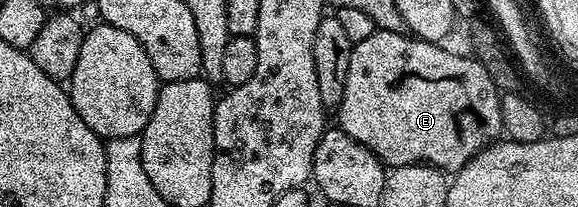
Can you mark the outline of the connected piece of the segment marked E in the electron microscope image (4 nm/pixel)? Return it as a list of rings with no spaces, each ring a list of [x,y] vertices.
[[[379,30],[372,32],[370,38],[353,44],[350,54],[350,70],[346,70],[346,90],[342,90],[342,102],[338,106],[340,131],[346,133],[350,138],[354,138],[354,142],[369,148],[381,162],[392,168],[405,167],[408,164],[430,164],[433,168],[441,169],[448,174],[459,172],[462,166],[466,166],[466,162],[473,160],[501,135],[503,126],[500,113],[501,93],[497,91],[490,74],[479,61],[471,55],[459,56],[456,52],[447,52],[446,49],[440,47],[444,46],[431,40],[417,40],[402,32],[382,32]]]

